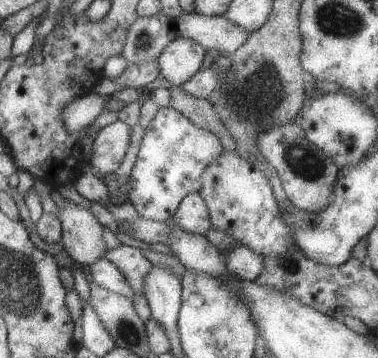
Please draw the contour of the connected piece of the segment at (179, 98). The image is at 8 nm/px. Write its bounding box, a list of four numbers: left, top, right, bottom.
[169,85,236,153]

